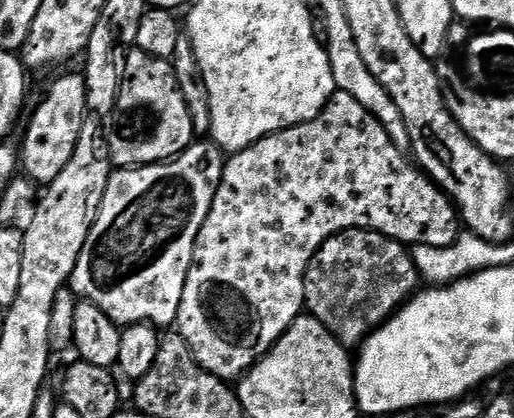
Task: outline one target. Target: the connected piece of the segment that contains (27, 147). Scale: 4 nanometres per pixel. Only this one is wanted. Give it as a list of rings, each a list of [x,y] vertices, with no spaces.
[[[80,71],[69,72],[61,76],[49,88],[49,93],[41,100],[41,105],[33,112],[29,125],[25,128],[25,141],[19,144],[19,168],[34,185],[48,186],[52,180],[59,178],[63,166],[71,162],[71,154],[75,154],[75,146],[79,142],[79,133],[83,130],[83,122],[87,114],[87,82]]]

